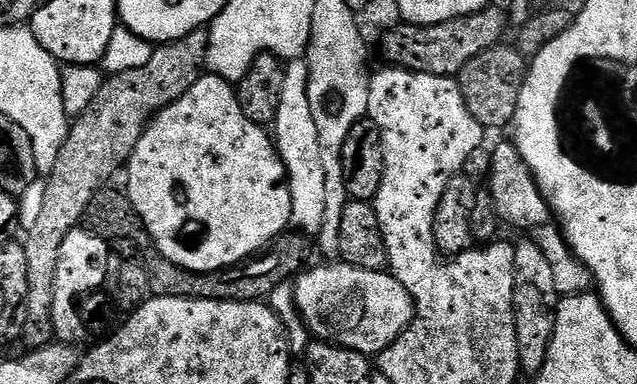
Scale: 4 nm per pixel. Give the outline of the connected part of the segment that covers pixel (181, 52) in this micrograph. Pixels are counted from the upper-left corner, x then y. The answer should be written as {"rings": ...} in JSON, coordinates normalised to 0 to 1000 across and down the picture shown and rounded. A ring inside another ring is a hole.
{"rings":[[[327,78],[301,81],[294,96],[272,112],[242,120],[237,159],[218,169],[218,180],[199,180],[171,195],[160,214],[148,260],[127,299],[113,313],[108,354],[86,409],[86,440],[69,469],[68,536],[55,586],[42,596],[46,612],[36,622],[42,659],[42,826],[36,865],[41,906],[72,904],[85,891],[80,794],[86,794],[86,690],[93,690],[93,646],[99,617],[118,599],[132,573],[143,513],[155,503],[184,443],[195,438],[209,406],[218,357],[242,299],[262,273],[281,263],[306,211],[312,211],[323,182],[322,141],[328,125]]]}

